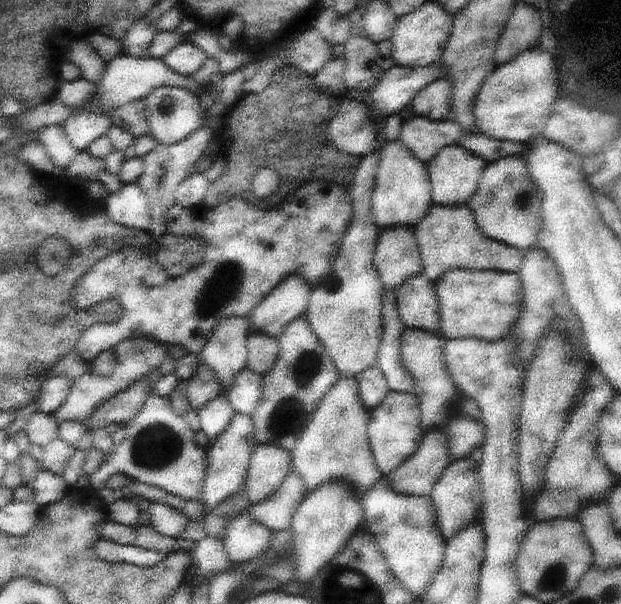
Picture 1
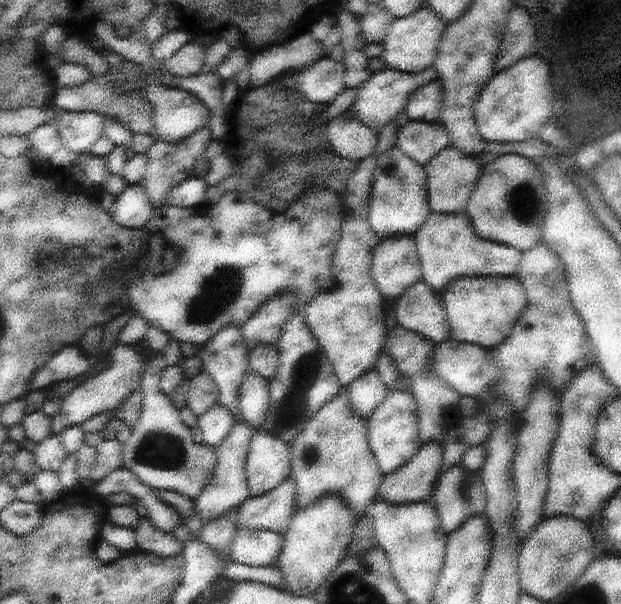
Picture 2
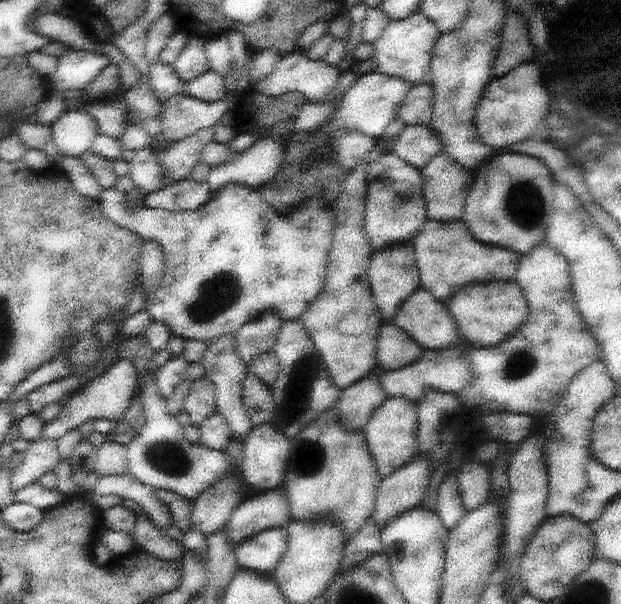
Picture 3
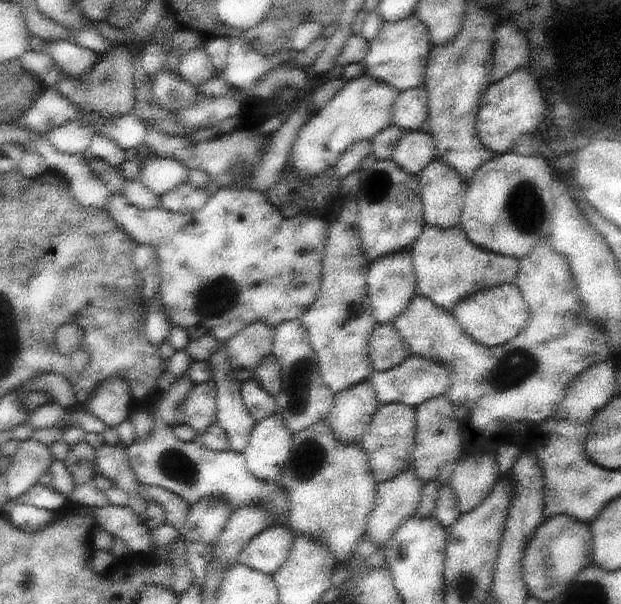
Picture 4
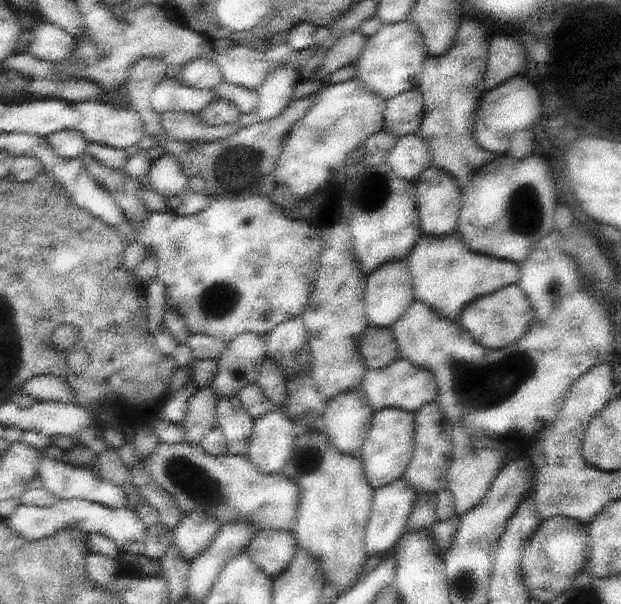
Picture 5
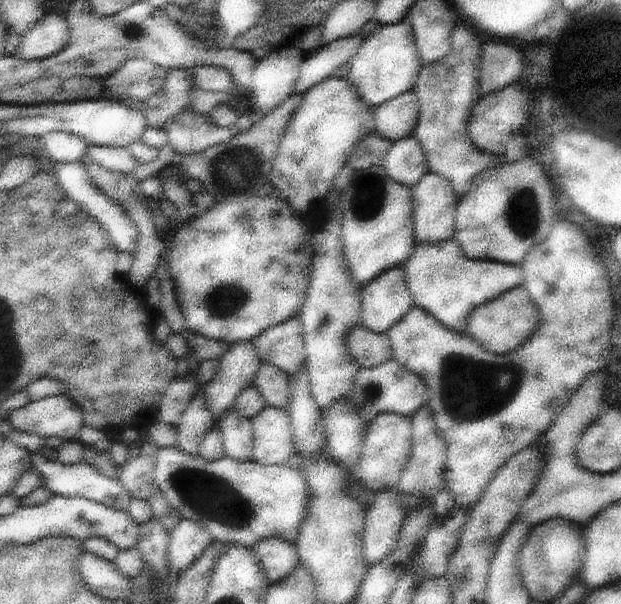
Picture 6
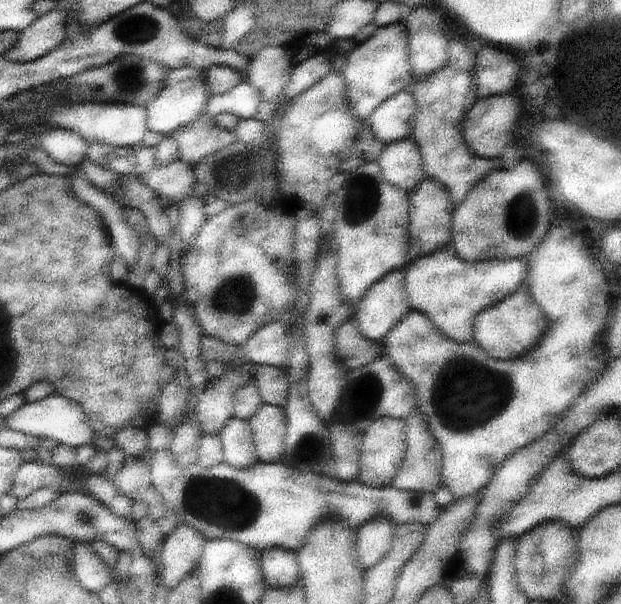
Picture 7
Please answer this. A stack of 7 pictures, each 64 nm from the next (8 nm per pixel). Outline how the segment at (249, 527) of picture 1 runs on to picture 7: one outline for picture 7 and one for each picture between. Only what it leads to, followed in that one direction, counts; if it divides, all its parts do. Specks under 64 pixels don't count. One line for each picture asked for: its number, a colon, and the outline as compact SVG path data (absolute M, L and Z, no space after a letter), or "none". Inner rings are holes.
2: M237 528L231 546L231 558L237 564L253 568L271 568L281 558L285 548L285 534L273 530Z
3: M289 528L265 530L257 536L243 540L237 550L237 564L243 570L253 570L265 576L271 576L279 562L283 560L289 544Z
4: M269 526L259 536L255 536L243 554L239 554L239 562L275 576L275 572L287 564L295 544L295 532L289 526Z
5: M263 530L253 538L247 554L255 560L259 568L263 568L269 578L277 580L291 566L297 550L299 544L295 532Z
6: M265 538L253 550L261 556L261 564L267 570L271 584L293 576L295 568L301 564L299 546L285 538Z
7: M267 548L263 550L263 576L267 588L293 588L303 582L299 552L287 548Z

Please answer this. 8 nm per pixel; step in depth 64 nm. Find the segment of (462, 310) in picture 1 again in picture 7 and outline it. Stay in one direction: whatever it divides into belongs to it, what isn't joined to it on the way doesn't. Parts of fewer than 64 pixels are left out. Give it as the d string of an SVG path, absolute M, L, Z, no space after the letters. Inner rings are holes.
M523 282L523 284L519 284L519 290L513 292L511 296L507 296L503 302L479 312L479 316L475 318L473 342L493 360L499 360L499 358L513 360L513 356L523 354L525 348L531 348L541 338L543 330L547 332L545 326L547 326L547 316L533 302L527 282Z

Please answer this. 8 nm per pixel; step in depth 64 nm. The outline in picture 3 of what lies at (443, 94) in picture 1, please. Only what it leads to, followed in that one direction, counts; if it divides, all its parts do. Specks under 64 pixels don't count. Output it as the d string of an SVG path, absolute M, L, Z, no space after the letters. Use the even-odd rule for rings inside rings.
M431 84L415 86L415 88L411 88L405 102L401 104L399 118L407 126L427 126L429 128L433 122L433 116L435 116L433 102L435 102L435 92L433 92Z

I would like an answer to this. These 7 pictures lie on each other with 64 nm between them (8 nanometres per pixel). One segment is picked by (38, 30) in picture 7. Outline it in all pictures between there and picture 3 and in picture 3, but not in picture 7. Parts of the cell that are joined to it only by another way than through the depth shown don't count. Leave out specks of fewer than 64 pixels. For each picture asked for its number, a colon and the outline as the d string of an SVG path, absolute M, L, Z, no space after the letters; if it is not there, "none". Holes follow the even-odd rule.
3: M73 50L69 56L61 58L59 78L53 90L67 94L67 90L87 90L93 80L97 80L103 74L103 68L107 68L111 62L107 56L97 56L81 50Z
4: M47 40L47 56L61 68L63 78L85 78L91 74L95 64L99 62L99 56L79 44L71 44L69 40Z
5: M45 22L45 26L39 28L35 26L31 38L35 38L31 44L33 54L39 58L47 58L51 62L63 62L71 58L79 48L75 38L53 22Z
6: M47 14L31 32L29 40L21 46L23 58L49 58L69 46L71 28L67 16Z

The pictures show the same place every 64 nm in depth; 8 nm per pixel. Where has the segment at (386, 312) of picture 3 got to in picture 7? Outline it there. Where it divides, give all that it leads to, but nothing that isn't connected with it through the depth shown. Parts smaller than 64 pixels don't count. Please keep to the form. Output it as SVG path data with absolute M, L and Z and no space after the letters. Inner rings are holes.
M397 270L397 272L389 272L381 282L369 288L369 292L361 298L359 306L355 306L355 320L359 320L365 338L385 344L387 336L391 336L391 330L395 330L395 326L401 324L411 312L413 312L413 304L407 292L407 272Z

